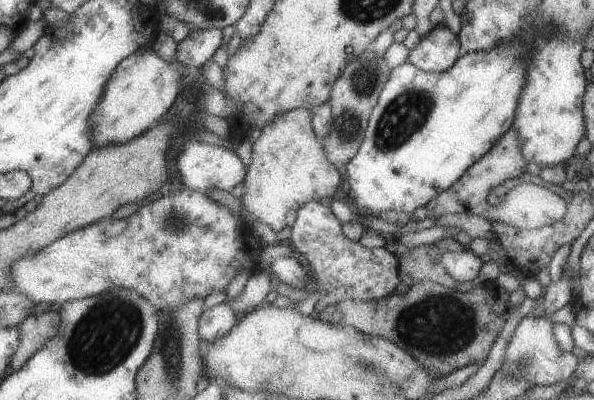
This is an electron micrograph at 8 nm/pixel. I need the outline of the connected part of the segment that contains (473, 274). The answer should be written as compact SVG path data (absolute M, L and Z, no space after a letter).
M468 248L463 252L446 251L440 256L440 263L458 283L478 280L483 262L483 257Z

